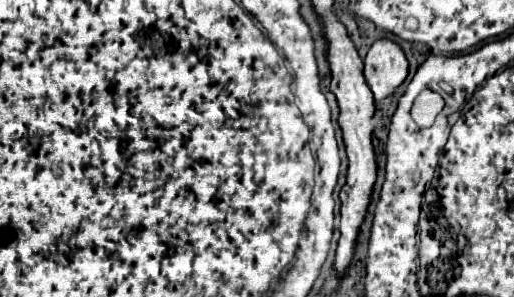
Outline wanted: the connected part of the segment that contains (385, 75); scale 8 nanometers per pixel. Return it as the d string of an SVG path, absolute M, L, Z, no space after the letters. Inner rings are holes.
M379 39L369 47L365 57L365 79L371 87L375 101L385 99L395 93L395 89L405 81L409 63L403 49L391 39Z

